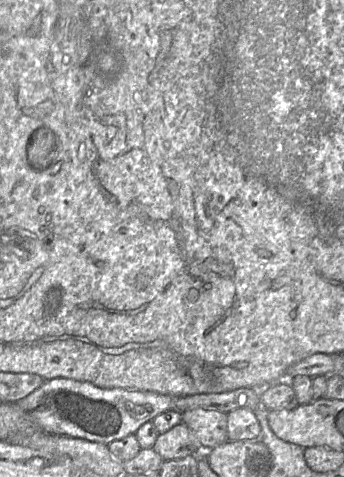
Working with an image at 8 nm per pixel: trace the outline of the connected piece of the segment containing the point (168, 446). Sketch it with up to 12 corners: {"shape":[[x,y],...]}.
{"shape":[[186,424],[159,434],[152,448],[164,461],[200,455]]}

